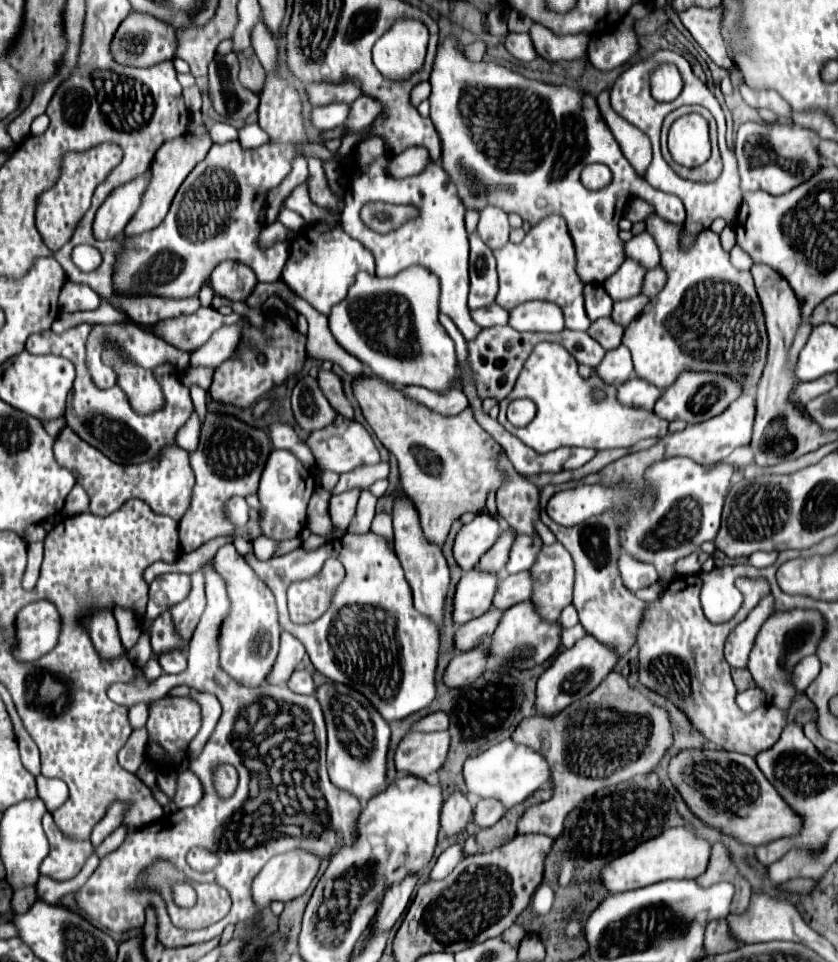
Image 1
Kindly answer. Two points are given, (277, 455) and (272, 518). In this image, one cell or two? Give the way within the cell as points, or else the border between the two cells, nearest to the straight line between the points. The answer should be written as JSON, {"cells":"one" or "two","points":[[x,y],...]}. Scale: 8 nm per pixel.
{"cells":"one","points":[[273,486]]}

